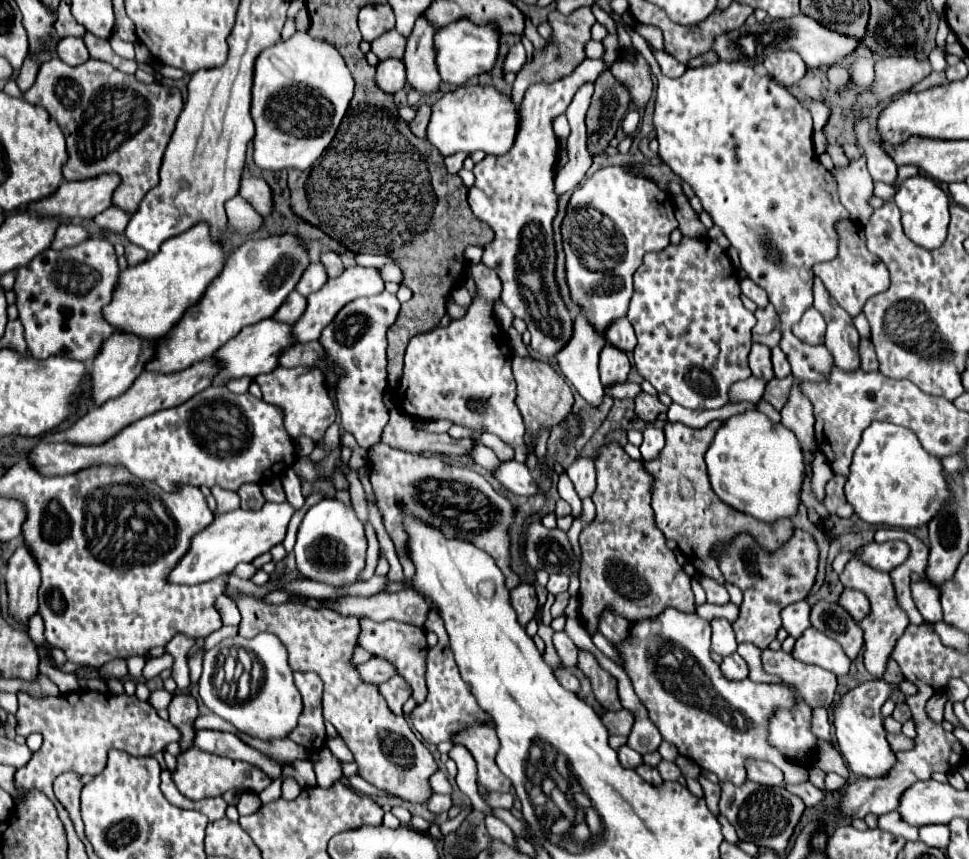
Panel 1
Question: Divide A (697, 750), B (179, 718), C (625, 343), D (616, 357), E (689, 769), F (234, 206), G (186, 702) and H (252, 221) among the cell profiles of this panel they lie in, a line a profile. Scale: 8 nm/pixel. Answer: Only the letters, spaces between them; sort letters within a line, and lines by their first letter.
A
B G
C
D
E
F H

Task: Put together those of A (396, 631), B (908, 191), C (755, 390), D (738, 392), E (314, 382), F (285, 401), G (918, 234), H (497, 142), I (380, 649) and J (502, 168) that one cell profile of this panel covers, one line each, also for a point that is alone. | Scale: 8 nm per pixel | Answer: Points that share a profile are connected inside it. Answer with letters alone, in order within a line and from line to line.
A I
B G
C D
E F
H
J

